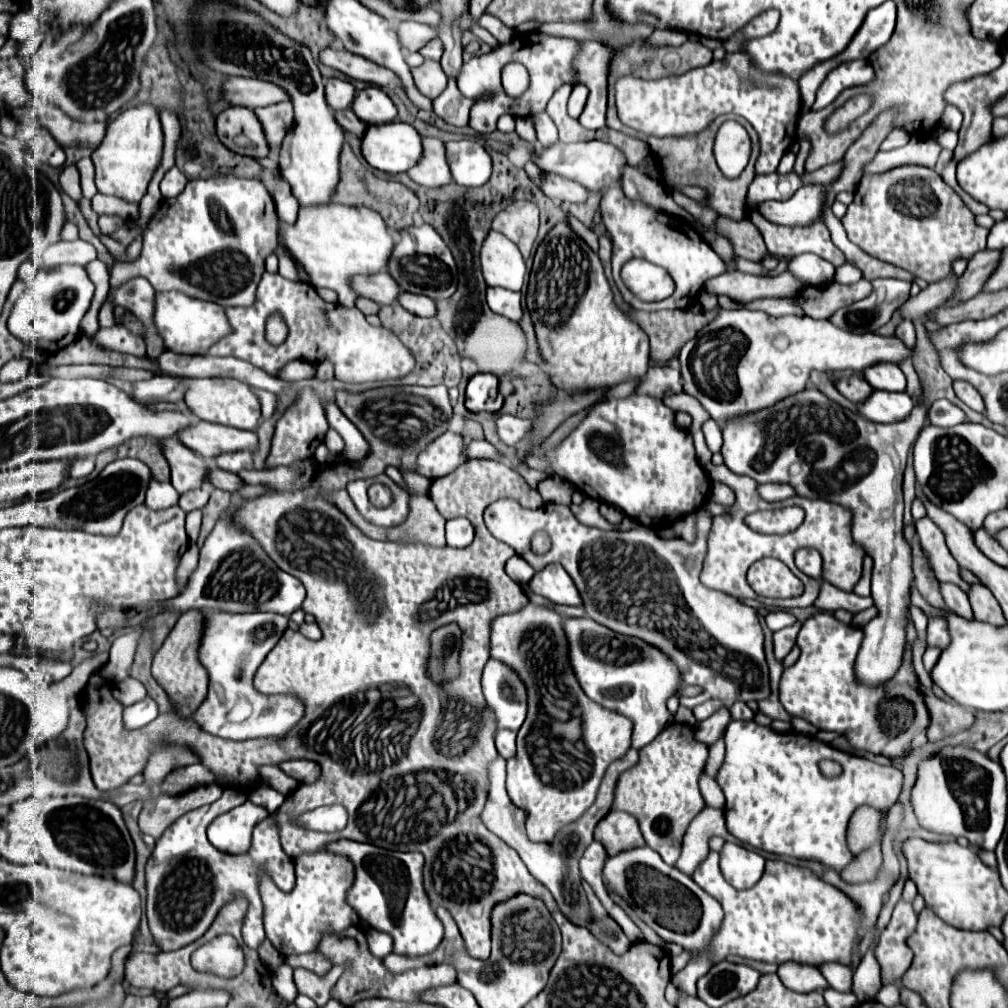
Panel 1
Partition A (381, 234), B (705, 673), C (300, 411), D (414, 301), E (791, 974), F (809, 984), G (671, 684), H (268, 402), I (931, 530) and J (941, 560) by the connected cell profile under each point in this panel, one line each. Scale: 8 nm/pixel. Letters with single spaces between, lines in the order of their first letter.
A
B
C
D
E F
G
H
I J

